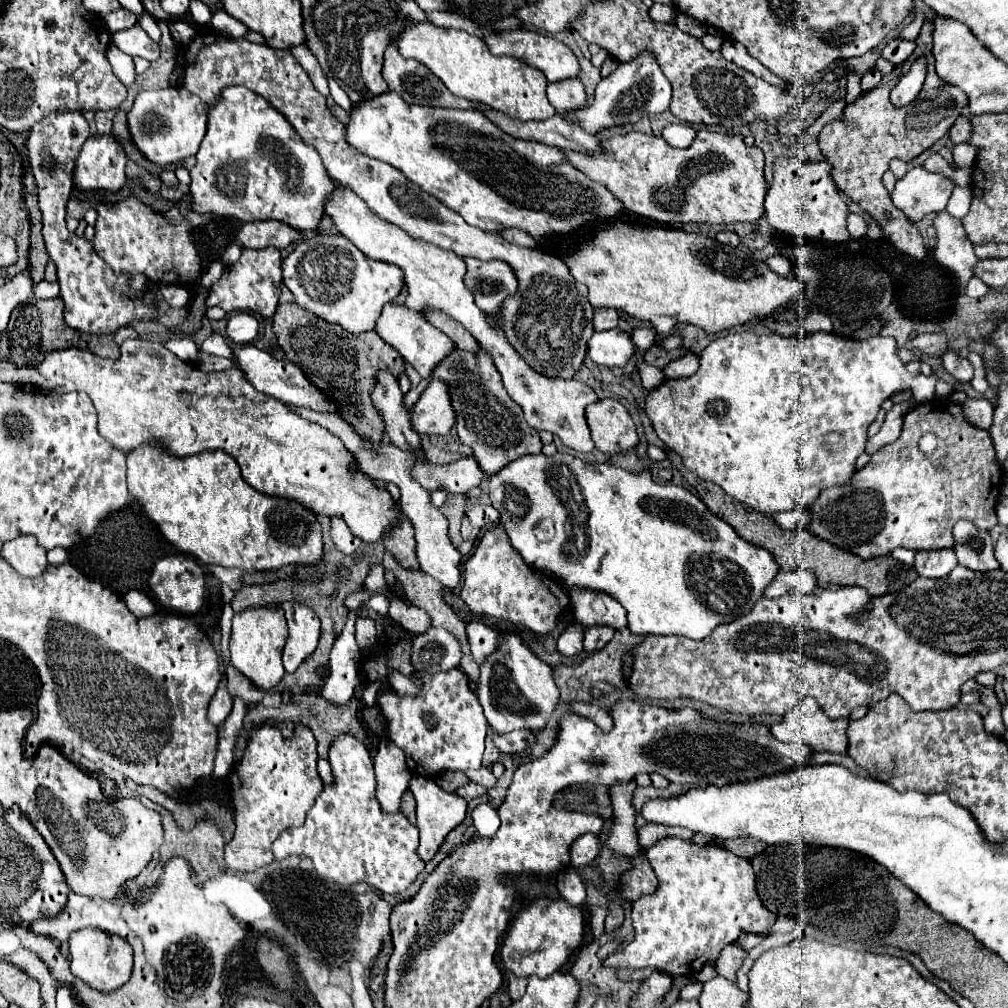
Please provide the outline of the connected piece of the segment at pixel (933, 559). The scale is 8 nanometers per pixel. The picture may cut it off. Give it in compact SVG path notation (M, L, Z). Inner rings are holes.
M922 550L916 552L916 572L924 578L944 578L958 566L954 550Z

